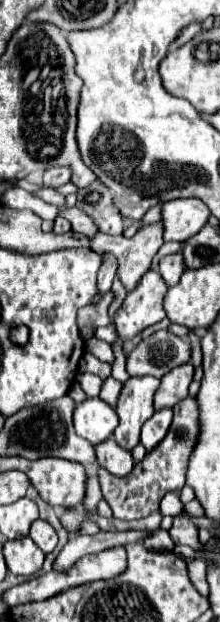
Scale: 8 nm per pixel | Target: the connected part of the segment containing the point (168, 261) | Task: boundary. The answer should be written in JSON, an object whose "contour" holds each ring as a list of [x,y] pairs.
{"contour":[[[173,254],[173,256],[165,256],[161,262],[159,262],[159,274],[161,278],[165,280],[167,286],[173,286],[179,282],[181,274],[183,274],[185,266],[183,266],[183,258],[181,254]]]}

